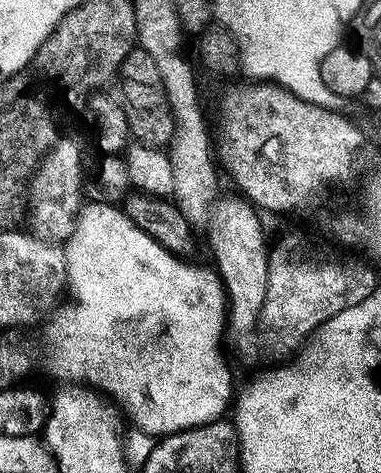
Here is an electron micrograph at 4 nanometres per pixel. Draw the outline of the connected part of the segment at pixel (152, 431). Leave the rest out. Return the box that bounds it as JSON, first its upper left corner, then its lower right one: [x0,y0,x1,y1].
[44,202,234,436]

